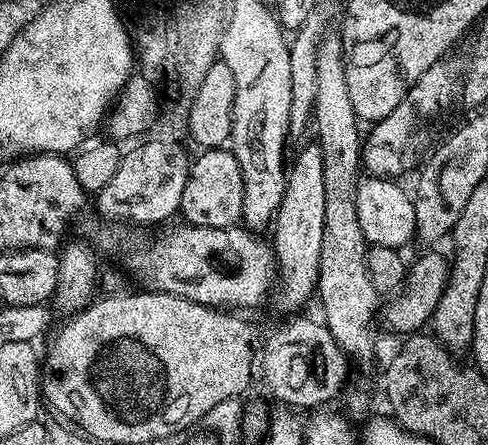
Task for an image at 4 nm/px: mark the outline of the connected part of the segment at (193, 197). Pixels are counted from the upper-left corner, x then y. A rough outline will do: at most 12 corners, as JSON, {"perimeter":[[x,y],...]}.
{"perimeter":[[228,149],[189,164],[181,218],[192,227],[233,227],[244,181]]}

